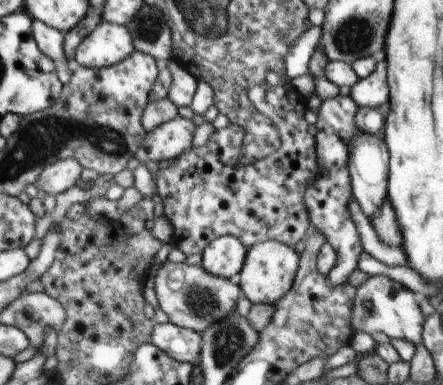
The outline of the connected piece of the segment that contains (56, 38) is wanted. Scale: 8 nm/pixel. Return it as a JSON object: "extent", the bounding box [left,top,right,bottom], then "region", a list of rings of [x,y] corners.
{"extent":[32,19,73,85],"region":[[[37,19],[32,20],[32,31],[38,49],[54,62],[59,80],[66,85],[71,80],[73,65],[65,58],[64,34]]]}

